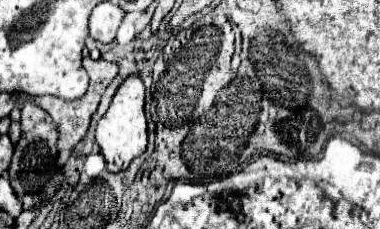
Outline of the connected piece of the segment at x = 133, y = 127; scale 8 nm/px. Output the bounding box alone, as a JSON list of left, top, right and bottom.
[94,76,148,172]

